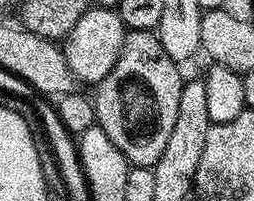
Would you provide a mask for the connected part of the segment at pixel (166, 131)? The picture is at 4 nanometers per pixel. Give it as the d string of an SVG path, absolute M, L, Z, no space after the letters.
M131 29L127 32L116 67L98 82L93 94L94 120L120 147L131 166L153 167L164 155L164 146L172 136L172 126L176 124L176 110L180 107L180 91L184 76L179 62L173 61L164 51L154 31Z

